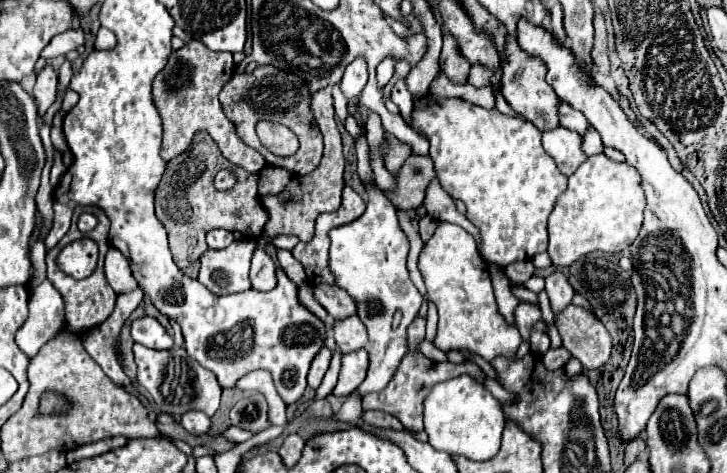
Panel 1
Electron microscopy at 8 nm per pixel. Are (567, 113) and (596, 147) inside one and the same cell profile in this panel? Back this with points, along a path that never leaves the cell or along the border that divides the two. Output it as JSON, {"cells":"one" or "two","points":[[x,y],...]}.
{"cells":"two","points":[[582,136],[586,133],[586,130],[588,130],[588,126],[590,124]]}

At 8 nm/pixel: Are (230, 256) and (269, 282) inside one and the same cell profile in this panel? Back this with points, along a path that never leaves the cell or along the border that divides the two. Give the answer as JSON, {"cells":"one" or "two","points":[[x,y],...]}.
{"cells":"two","points":[[252,288],[249,279],[250,264],[253,255],[256,253],[256,250],[259,248],[260,245]]}

